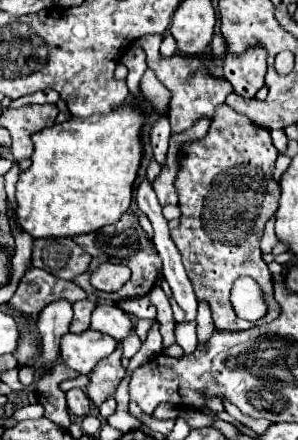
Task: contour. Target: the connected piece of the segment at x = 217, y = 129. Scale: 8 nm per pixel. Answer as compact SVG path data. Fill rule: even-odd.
M227 104L217 108L207 136L183 148L181 170L175 186L179 190L181 226L171 230L171 240L181 252L183 266L195 288L197 300L209 304L215 330L235 332L273 322L281 308L273 298L273 276L261 258L261 236L265 222L277 212L279 186L273 180L277 148L265 128L257 128L245 116L233 112ZM239 276L253 276L267 302L269 314L259 322L247 322L235 316L229 302L231 284Z

